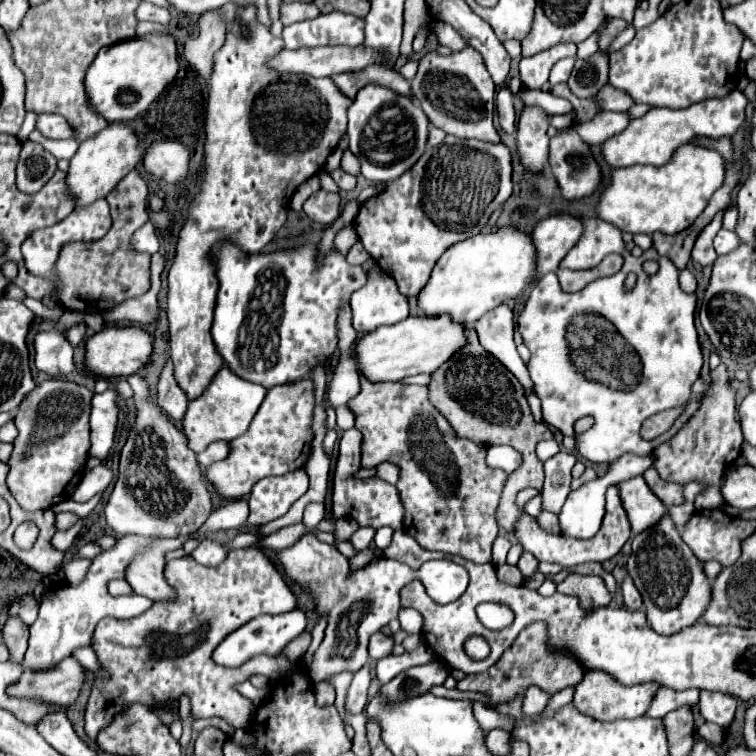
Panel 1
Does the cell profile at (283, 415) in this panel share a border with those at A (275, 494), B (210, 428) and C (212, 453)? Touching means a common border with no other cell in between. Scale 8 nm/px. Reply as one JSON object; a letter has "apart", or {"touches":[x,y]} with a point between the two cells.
{"A":{"touches":[273,475]},"B":{"touches":[253,418]},"C":{"touches":[220,460]}}

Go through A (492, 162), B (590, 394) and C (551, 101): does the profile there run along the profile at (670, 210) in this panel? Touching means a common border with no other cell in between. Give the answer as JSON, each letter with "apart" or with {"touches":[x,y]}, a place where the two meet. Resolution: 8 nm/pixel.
{"A":"apart","B":{"touches":[610,223]},"C":"apart"}

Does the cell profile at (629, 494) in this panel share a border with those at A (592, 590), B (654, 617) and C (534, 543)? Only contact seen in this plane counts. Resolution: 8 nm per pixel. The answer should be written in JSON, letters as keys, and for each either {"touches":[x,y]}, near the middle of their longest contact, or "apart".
{"A":"apart","B":{"touches":[650,526]},"C":{"touches":[624,509]}}

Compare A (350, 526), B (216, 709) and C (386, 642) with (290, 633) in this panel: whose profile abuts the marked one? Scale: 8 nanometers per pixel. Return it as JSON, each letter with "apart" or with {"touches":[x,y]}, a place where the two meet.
{"A":"apart","B":{"touches":[242,626]},"C":"apart"}

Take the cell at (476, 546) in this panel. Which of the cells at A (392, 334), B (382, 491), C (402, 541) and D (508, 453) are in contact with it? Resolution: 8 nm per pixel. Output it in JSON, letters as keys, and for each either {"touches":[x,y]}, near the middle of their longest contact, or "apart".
{"A":{"touches":[378,381]},"B":{"touches":[401,504]},"C":{"touches":[417,541]},"D":{"touches":[492,466]}}

